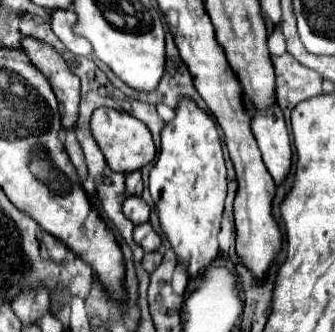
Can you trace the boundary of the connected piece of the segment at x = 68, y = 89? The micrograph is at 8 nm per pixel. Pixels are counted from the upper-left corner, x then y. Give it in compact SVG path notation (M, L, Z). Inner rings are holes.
M25 36L21 40L21 48L31 58L31 62L49 78L49 84L59 102L63 126L73 128L79 116L79 78L69 70L63 56L47 42Z

